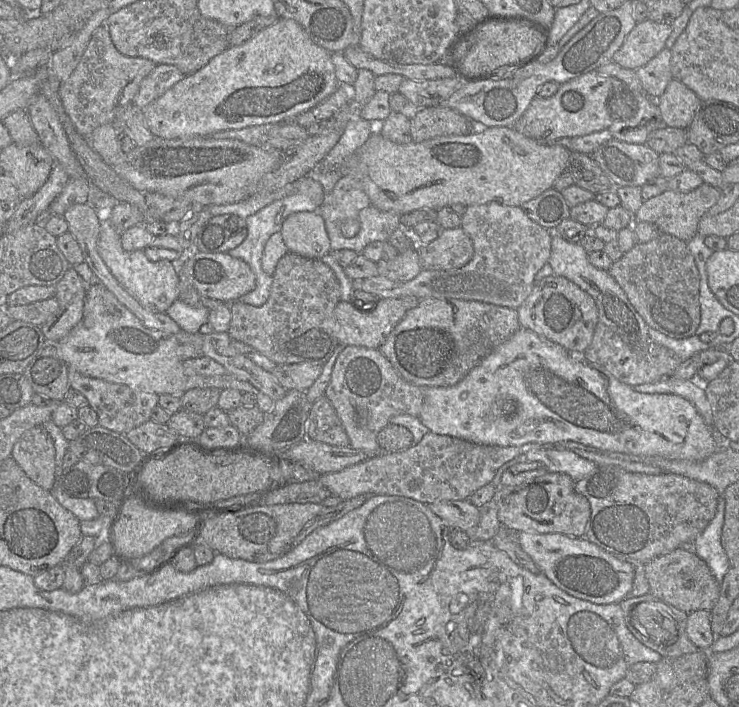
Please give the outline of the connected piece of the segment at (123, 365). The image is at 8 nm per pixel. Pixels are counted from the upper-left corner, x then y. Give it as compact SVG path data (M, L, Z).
M112 292L111 294L116 301L115 314L104 311L102 315L97 315L92 327L86 327L82 318L77 326L56 343L58 353L68 368L87 377L125 384L157 395L182 395L193 388L235 389L254 394L257 407L263 413L272 409L274 401L269 396L249 382L238 380L228 373L218 376L186 375L183 361L178 356L179 342L175 335L146 327Z

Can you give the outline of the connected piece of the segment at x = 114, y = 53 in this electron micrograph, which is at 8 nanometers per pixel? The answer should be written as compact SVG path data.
M106 24L99 26L91 35L84 54L70 77L59 83L59 96L65 112L77 132L89 139L92 132L103 124L112 123L119 113L133 103L142 80L156 64L142 57L121 54L112 43Z

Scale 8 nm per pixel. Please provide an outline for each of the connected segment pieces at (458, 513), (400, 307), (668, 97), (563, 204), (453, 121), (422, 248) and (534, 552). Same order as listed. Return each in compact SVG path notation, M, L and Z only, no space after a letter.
M468 499L439 501L427 505L450 528L459 528L466 531L477 526L480 521L479 508Z
M413 296L383 298L378 300L372 310L363 311L357 308L352 302L340 300L334 310L337 321L338 342L344 346L362 346L379 349L405 313L416 307L419 301L419 299Z
M672 79L656 100L663 125L687 129L700 104L698 96L682 82Z
M551 188L520 206L534 222L549 231L570 218L570 207L561 192Z
M434 106L418 111L411 119L410 135L413 142L420 143L425 140L448 135L467 135L480 130L483 125L473 124L470 119L447 107Z
M461 227L443 229L430 243L417 244L417 251L424 270L461 268L474 253L473 243Z
M519 532L521 548L554 585L571 596L597 604L619 603L630 592L634 567L587 540L561 533Z

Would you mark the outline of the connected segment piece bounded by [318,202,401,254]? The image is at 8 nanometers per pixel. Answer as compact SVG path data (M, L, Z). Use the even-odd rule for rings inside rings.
M323 202L318 207L318 213L324 219L332 251L350 249L360 254L371 242L386 242L395 230L401 228L401 215L384 212L369 205L359 212L360 230L358 234L352 238L346 238L342 235L336 220L336 211L330 204Z

